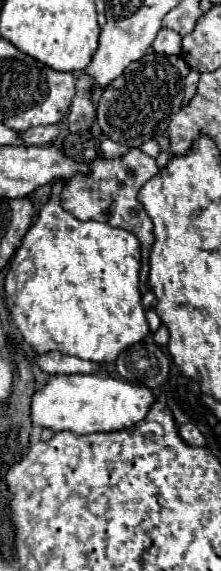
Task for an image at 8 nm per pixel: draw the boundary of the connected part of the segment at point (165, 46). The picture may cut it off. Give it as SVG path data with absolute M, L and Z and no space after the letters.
M163 28L153 42L153 50L157 54L181 54L181 36L173 30Z

